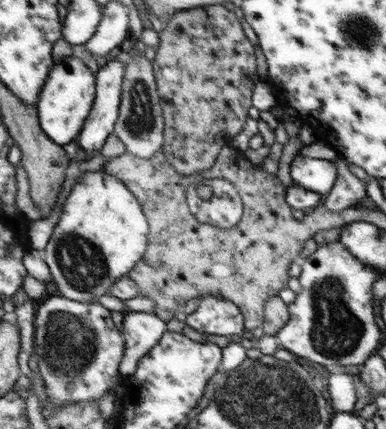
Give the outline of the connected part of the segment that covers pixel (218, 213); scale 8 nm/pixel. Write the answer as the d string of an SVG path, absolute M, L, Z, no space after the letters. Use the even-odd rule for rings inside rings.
M223 178L202 179L191 183L185 188L185 196L191 214L202 224L208 223L220 229L236 226L243 216L243 204L237 186ZM200 185L210 186L213 190L209 200L203 200L196 193Z

